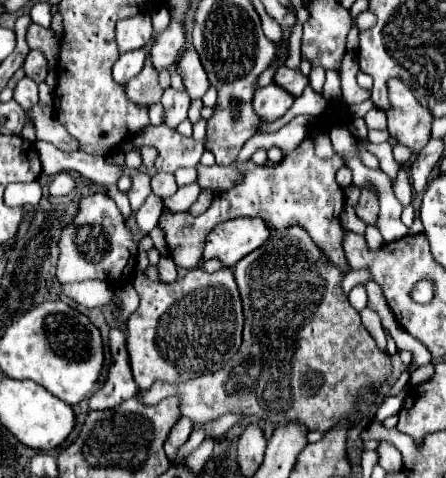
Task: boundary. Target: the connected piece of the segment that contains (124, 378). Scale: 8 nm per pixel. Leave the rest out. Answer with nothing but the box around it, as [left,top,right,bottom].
[88,327,138,411]

